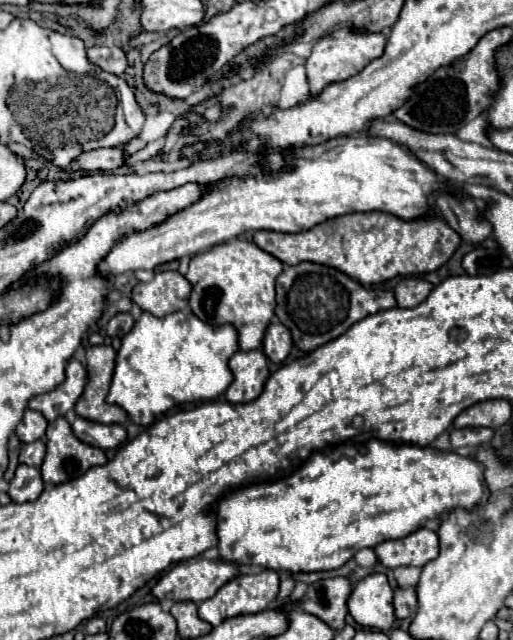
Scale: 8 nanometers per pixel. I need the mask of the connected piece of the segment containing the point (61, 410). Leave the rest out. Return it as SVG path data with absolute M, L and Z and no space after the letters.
M77 358L69 360L65 374L67 374L67 378L61 386L57 386L55 390L51 390L47 394L35 396L29 402L29 408L41 412L49 422L53 422L59 416L65 416L75 406L75 402L79 400L85 384L87 384L87 370L85 370L83 362Z

